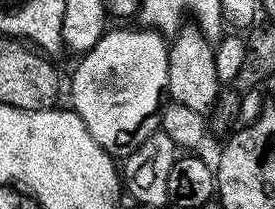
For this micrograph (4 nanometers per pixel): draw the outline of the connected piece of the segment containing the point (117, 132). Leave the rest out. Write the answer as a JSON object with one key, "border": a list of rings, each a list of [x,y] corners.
{"border":[[[108,30],[93,45],[93,49],[82,56],[79,68],[71,79],[70,106],[81,117],[85,127],[97,145],[114,157],[126,157],[142,145],[161,127],[161,104],[167,86],[167,49],[169,43],[155,31]]]}

